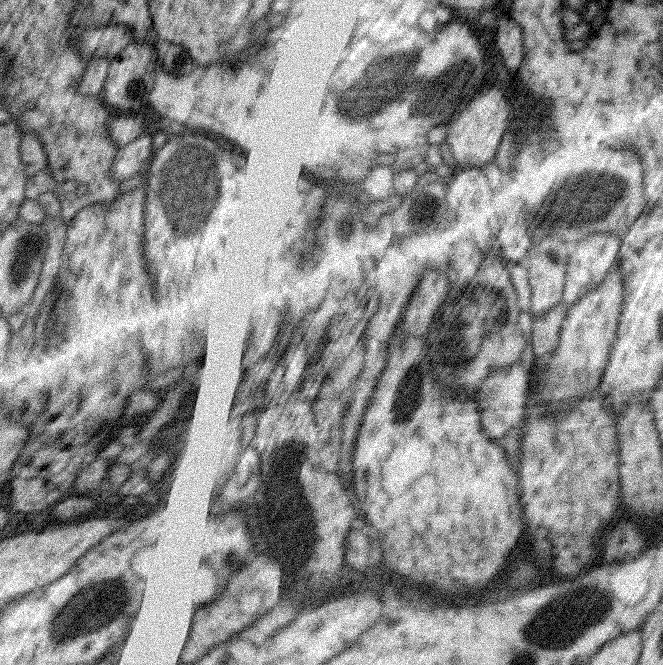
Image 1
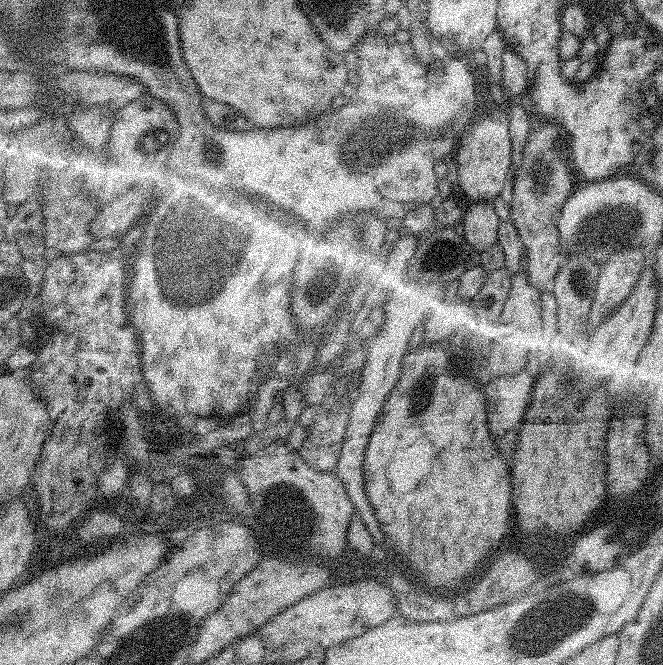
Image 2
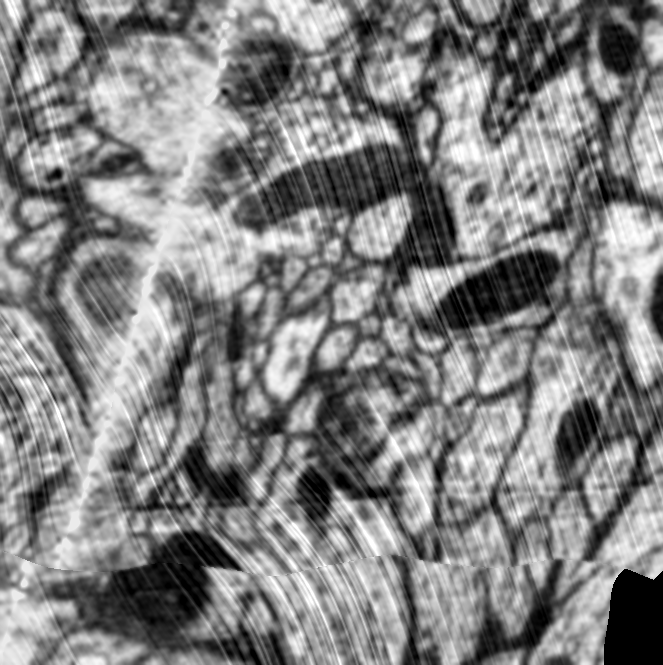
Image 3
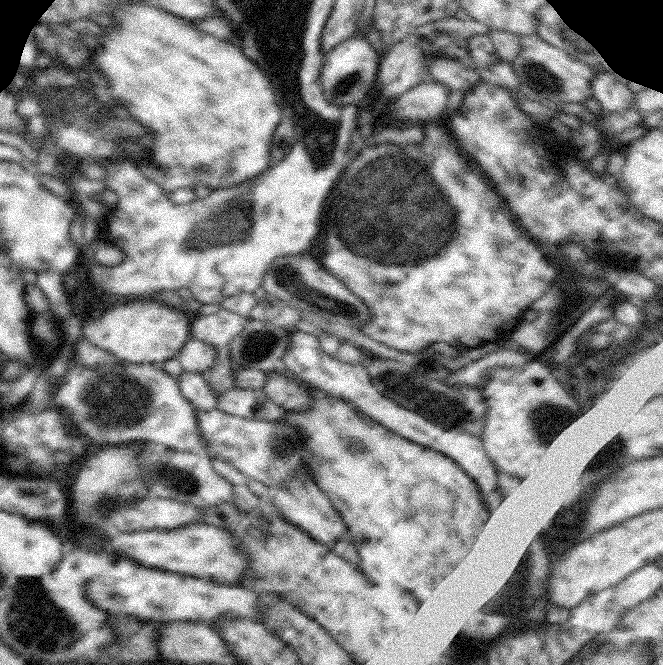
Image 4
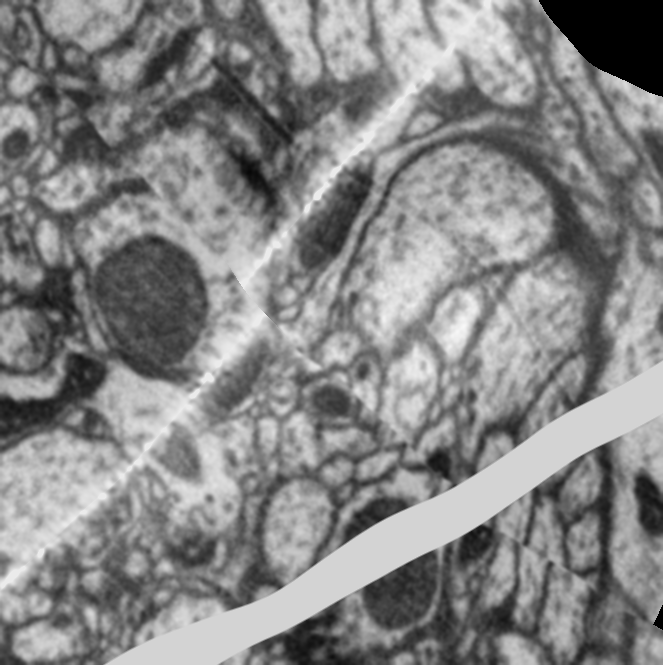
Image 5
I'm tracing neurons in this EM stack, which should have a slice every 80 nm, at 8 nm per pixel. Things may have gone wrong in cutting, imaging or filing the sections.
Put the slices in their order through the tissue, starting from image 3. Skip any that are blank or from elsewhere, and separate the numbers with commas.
3, 1, 2, 4, 5

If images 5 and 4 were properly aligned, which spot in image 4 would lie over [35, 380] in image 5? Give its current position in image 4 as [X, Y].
[318, 84]

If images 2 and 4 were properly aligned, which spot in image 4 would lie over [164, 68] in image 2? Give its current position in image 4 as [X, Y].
[288, 68]

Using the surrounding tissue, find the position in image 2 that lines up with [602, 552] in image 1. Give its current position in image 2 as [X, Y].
[582, 562]

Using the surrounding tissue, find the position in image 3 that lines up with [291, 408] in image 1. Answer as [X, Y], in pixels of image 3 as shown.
[183, 510]

